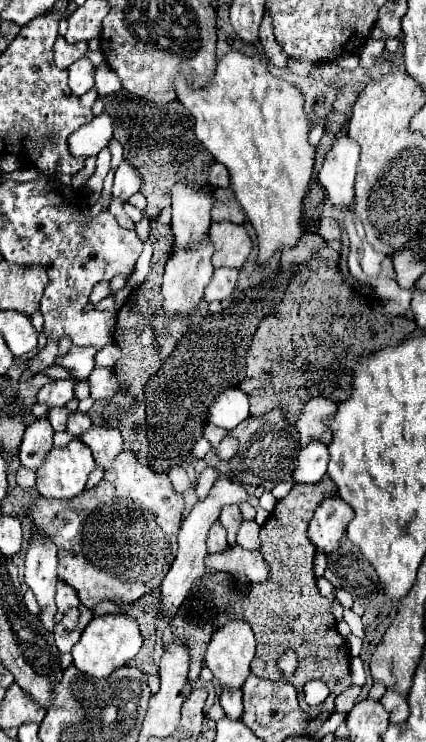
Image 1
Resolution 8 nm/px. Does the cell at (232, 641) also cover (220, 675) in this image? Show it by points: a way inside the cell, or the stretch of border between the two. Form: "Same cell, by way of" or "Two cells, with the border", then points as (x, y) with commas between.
Same cell, by way of (228, 656)

